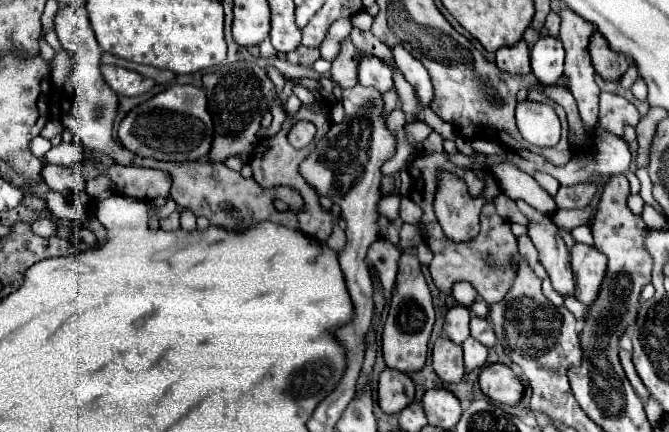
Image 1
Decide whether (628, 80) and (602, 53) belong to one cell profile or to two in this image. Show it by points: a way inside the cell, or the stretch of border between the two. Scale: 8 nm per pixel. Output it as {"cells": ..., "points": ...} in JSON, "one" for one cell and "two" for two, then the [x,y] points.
{"cells":"two","points":[[620,81],[622,79],[622,76],[624,75],[624,72],[626,72],[626,70],[628,69],[627,55]]}

